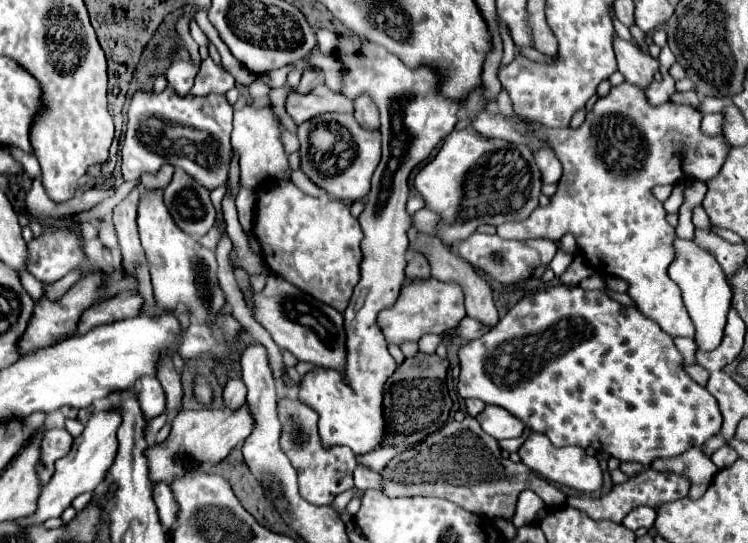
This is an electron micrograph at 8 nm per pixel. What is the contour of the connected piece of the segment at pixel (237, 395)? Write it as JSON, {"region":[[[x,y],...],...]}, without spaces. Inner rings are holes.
{"region":[[[229,380],[227,386],[223,388],[223,402],[231,410],[239,410],[245,404],[245,396],[247,396],[247,388],[241,380]]]}

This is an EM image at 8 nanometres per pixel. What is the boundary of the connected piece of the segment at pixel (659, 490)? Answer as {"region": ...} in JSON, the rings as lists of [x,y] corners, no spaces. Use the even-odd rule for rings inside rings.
{"region":[[[645,470],[643,474],[631,478],[625,484],[615,486],[607,496],[603,498],[579,498],[579,496],[571,496],[567,498],[567,504],[573,508],[581,508],[583,512],[587,512],[593,520],[611,520],[611,522],[621,522],[633,508],[637,506],[651,506],[651,508],[659,508],[671,500],[679,500],[683,496],[687,496],[689,492],[689,482],[677,474],[665,474],[665,472],[655,472],[655,470]]]}

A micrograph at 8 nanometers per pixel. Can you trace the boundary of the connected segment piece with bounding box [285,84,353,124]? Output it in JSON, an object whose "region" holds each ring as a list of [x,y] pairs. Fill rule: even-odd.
{"region":[[[319,84],[307,96],[299,96],[291,92],[285,108],[287,108],[287,114],[295,120],[295,124],[303,124],[325,112],[353,112],[353,102],[329,90],[325,84]]]}

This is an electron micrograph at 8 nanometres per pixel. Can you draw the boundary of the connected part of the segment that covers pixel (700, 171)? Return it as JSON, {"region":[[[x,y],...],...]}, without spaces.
{"region":[[[627,82],[611,88],[611,92],[605,98],[599,98],[579,130],[543,128],[539,136],[551,144],[555,156],[563,164],[563,176],[557,184],[559,188],[551,198],[549,206],[537,208],[523,222],[501,224],[497,228],[497,234],[509,240],[529,240],[529,238],[551,240],[571,232],[577,244],[581,246],[581,250],[587,254],[585,258],[595,270],[615,274],[629,284],[627,294],[645,316],[651,316],[671,338],[675,336],[691,338],[695,334],[695,328],[681,302],[681,290],[667,276],[667,268],[675,262],[675,248],[673,248],[675,228],[669,226],[663,203],[653,198],[651,188],[657,184],[675,184],[681,178],[685,180],[691,178],[701,182],[715,178],[727,156],[729,146],[725,138],[705,136],[701,132],[701,114],[695,108],[675,106],[671,102],[653,108],[649,106],[647,96],[641,90]]]}

